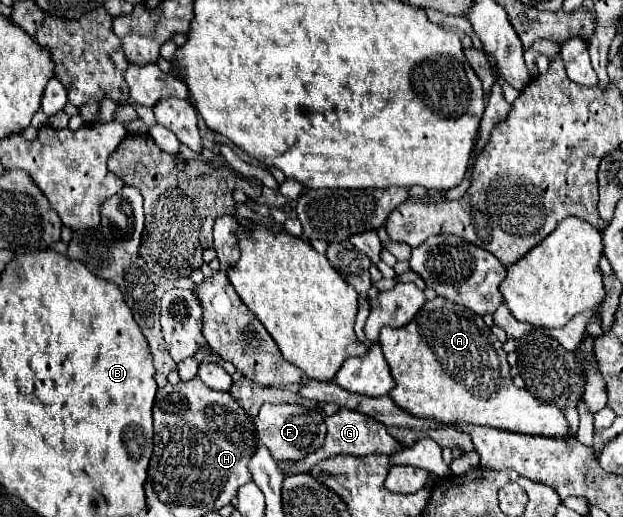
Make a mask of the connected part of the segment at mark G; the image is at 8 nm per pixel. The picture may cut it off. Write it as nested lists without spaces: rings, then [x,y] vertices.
[[[339,410],[335,412],[333,416],[327,416],[325,418],[325,424],[327,424],[327,438],[325,438],[325,444],[323,448],[319,448],[317,452],[309,454],[305,458],[307,466],[313,466],[321,460],[327,460],[327,458],[335,458],[337,454],[351,454],[351,456],[365,456],[365,454],[373,454],[373,452],[379,452],[379,454],[387,454],[391,456],[393,452],[399,452],[403,446],[387,432],[387,428],[383,426],[383,422],[367,416],[367,414],[361,414],[361,412],[353,412],[353,410]]]

